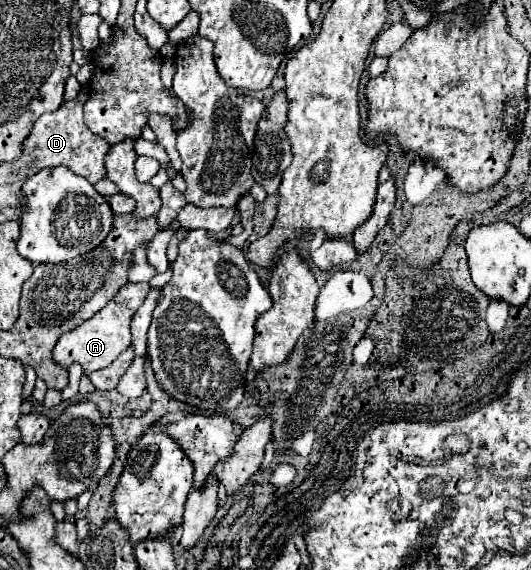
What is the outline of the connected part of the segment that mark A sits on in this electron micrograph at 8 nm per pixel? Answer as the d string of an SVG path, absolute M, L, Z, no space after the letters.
M127 282L125 286L121 286L119 292L113 296L113 300L107 302L105 308L101 308L93 318L85 320L83 324L79 324L77 328L65 332L59 338L59 342L57 342L55 350L53 350L55 362L61 364L63 368L69 366L71 362L79 362L83 366L83 372L85 374L91 374L95 370L107 368L131 344L129 324L131 324L133 314L143 304L143 300L145 300L147 294L149 294L149 284L133 284L133 282Z

